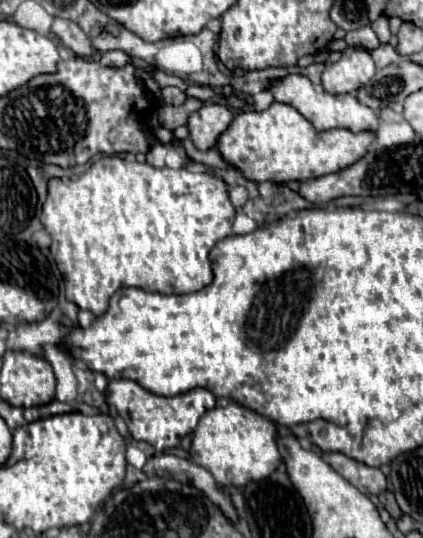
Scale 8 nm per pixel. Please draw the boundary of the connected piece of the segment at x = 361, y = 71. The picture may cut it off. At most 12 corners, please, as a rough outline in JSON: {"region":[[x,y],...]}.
{"region":[[348,47],[322,73],[328,93],[354,93],[374,77],[368,51]]}

